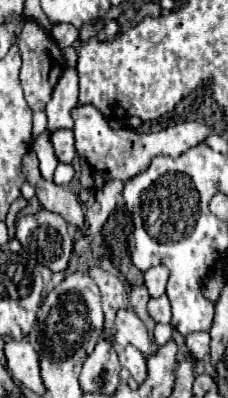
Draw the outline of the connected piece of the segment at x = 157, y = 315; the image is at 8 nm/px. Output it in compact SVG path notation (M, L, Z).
M158 297L148 301L148 313L154 317L156 323L170 323L172 321L172 309L168 297Z

